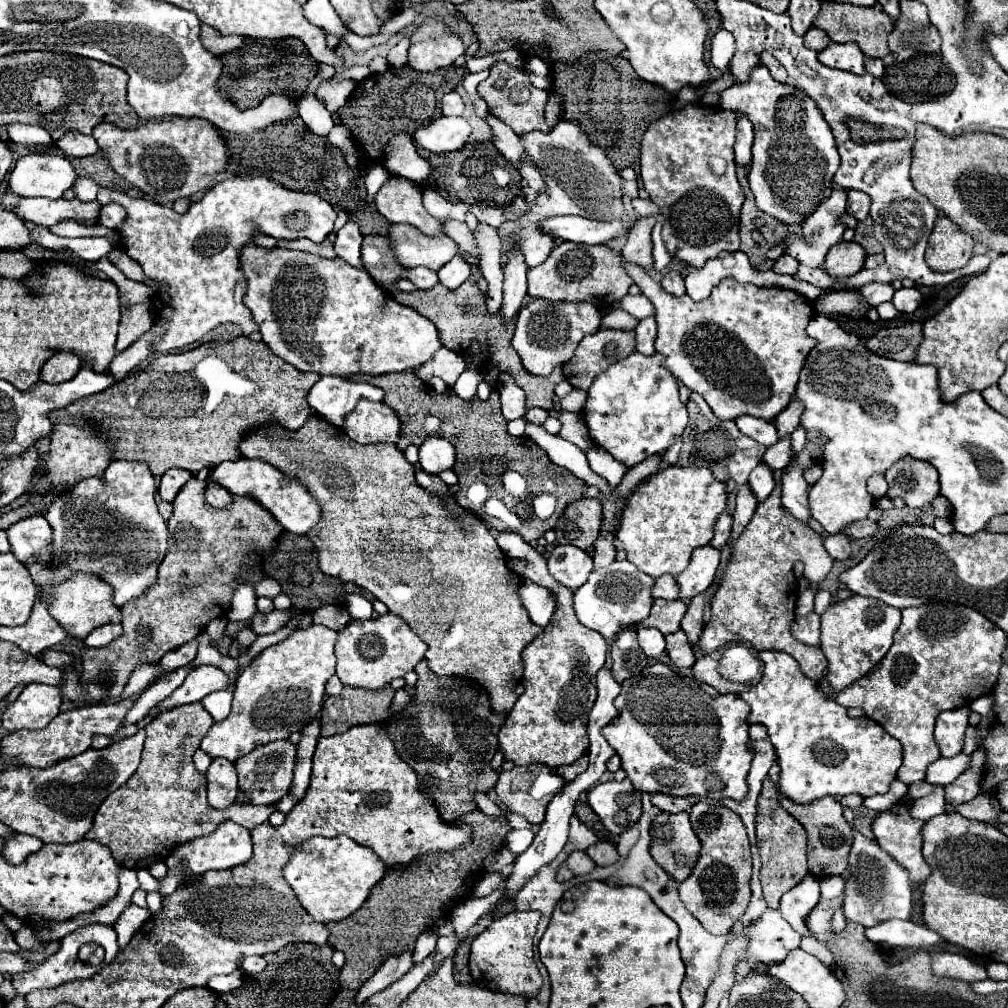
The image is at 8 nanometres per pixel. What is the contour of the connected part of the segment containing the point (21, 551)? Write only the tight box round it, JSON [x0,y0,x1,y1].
[7,515,51,563]

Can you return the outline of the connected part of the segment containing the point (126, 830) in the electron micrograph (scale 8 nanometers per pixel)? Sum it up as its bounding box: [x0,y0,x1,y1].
[87,703,277,869]

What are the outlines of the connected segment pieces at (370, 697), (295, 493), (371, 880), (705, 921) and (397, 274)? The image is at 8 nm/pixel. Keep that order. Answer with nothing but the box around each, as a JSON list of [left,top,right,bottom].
[[321,685,395,735],[209,457,321,535],[283,835,387,923],[679,801,751,935],[361,235,405,287]]

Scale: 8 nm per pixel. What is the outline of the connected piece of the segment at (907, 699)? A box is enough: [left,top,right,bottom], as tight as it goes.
[835,603,1007,785]

